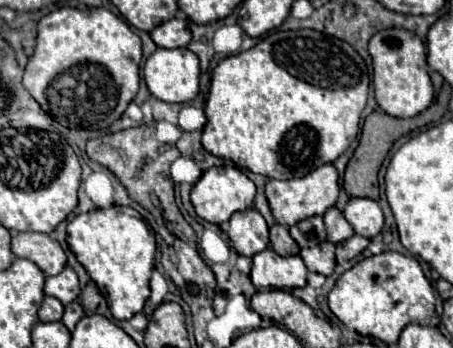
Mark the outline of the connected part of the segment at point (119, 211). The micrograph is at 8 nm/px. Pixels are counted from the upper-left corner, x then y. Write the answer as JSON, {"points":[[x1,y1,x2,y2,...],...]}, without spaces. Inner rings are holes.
{"points":[[111,206,79,214,67,224,67,244,91,280,105,292,109,310,117,320,129,320,143,310,149,298,149,278,157,246,153,230,143,222,137,210]]}

